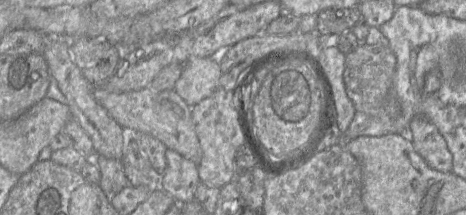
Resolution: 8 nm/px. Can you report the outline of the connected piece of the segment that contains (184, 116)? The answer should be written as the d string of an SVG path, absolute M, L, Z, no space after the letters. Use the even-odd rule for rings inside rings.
M94 88L94 96L101 106L126 132L148 134L162 142L167 149L176 151L196 165L199 164L202 157L202 150L192 123L191 107L189 107L173 89L154 91L150 88L144 88L138 91L114 93L106 91L103 88Z

